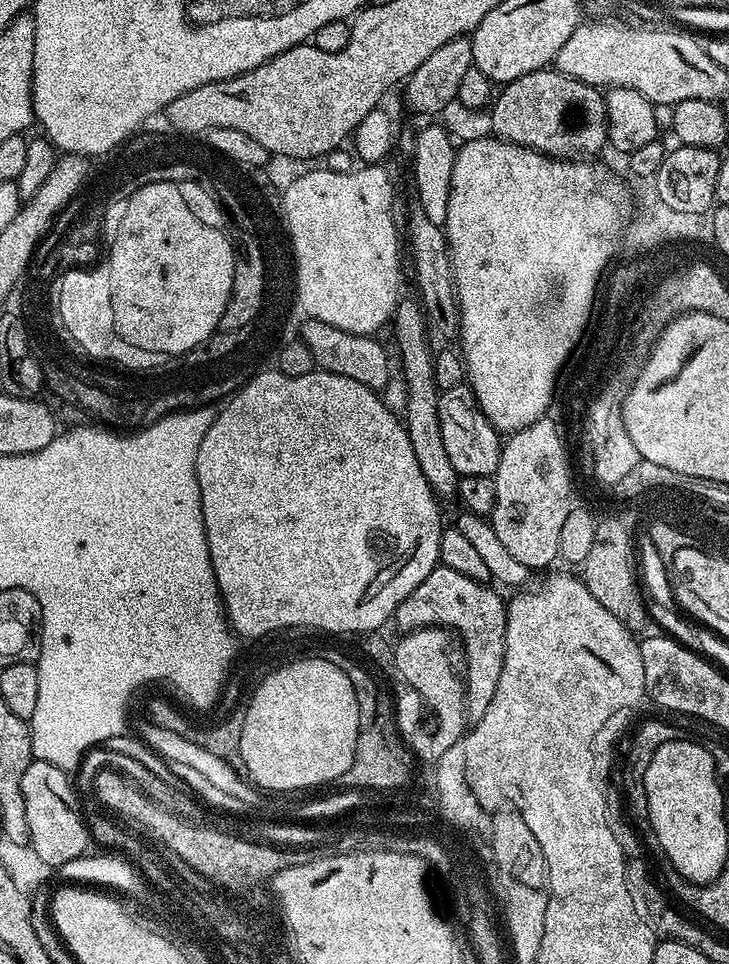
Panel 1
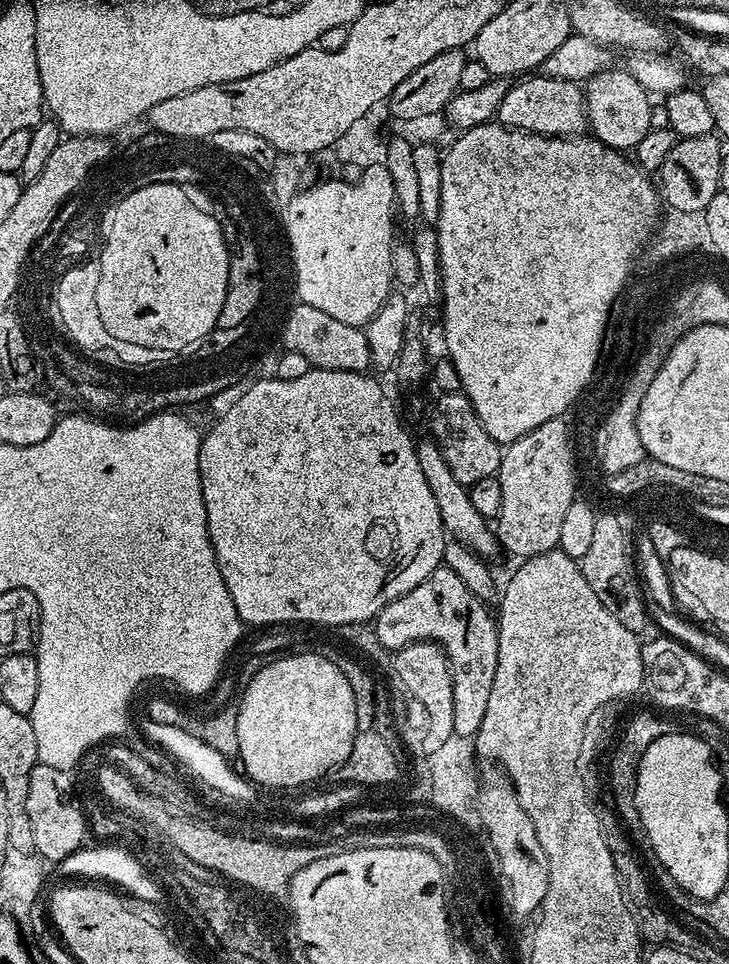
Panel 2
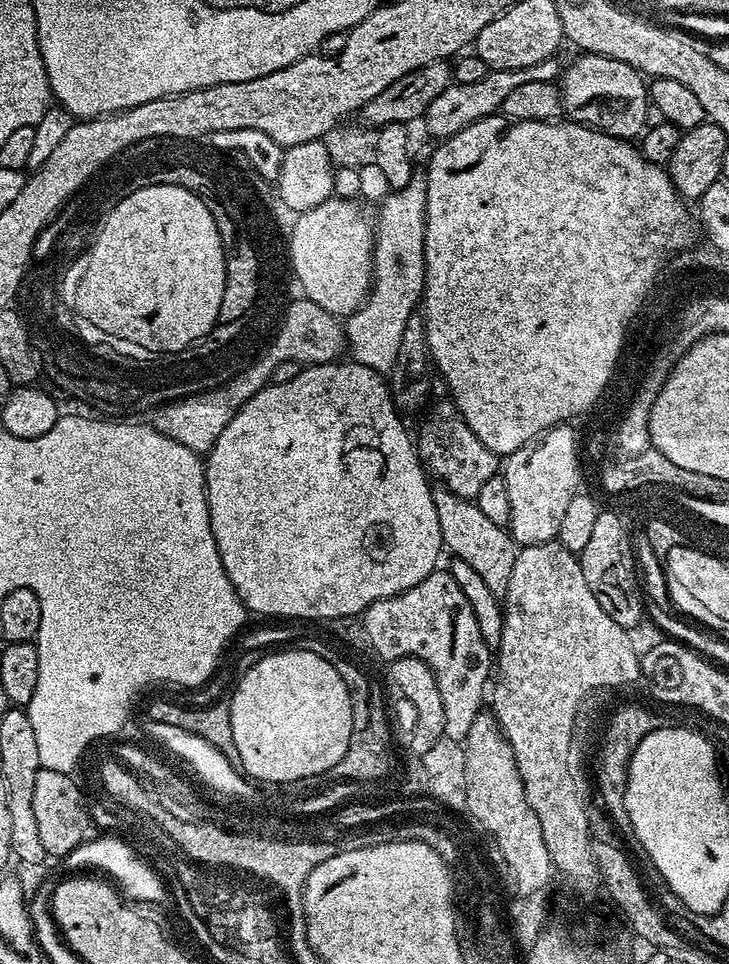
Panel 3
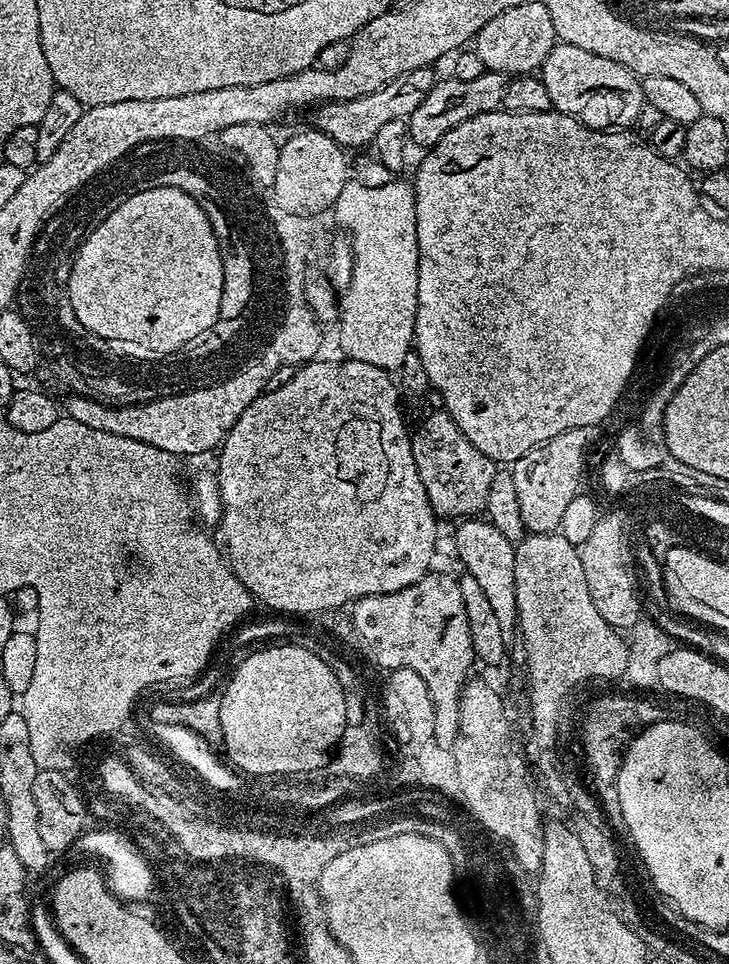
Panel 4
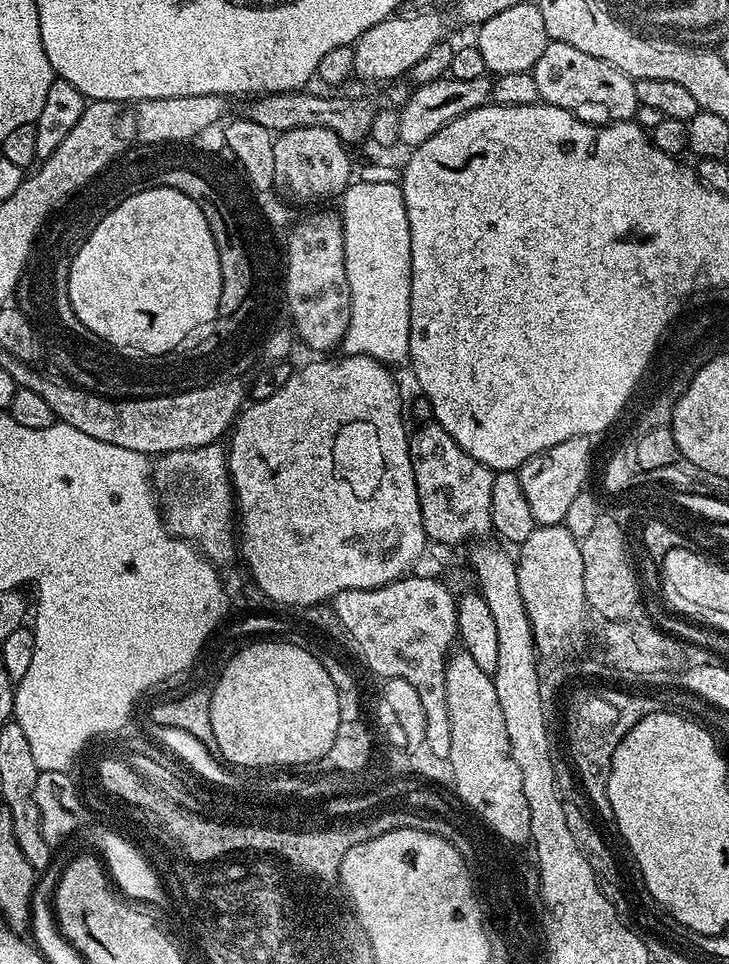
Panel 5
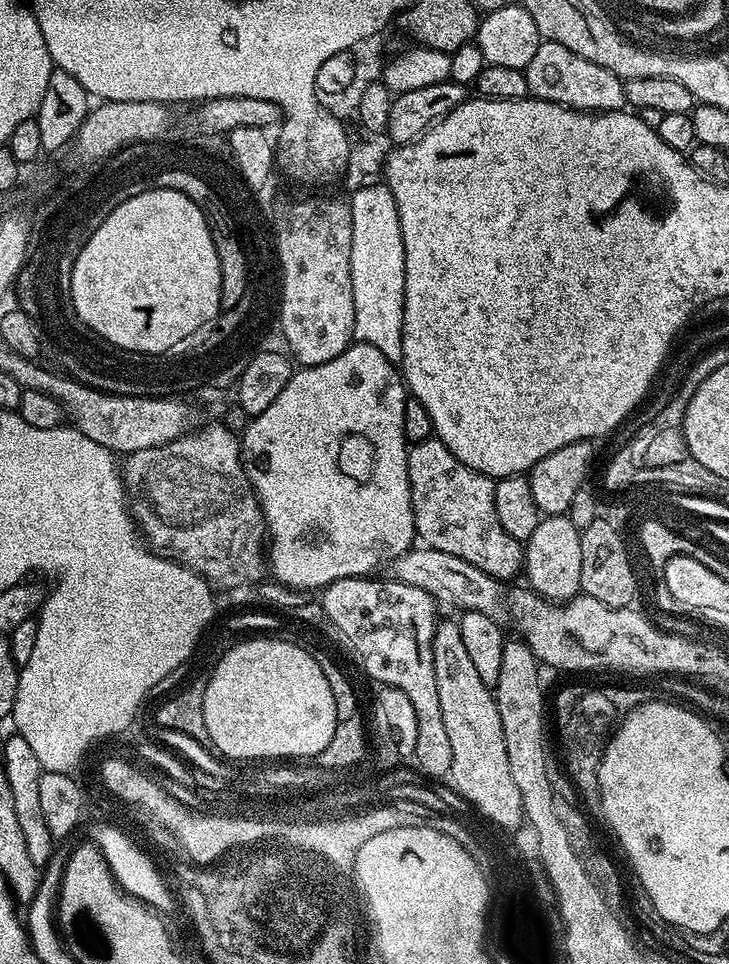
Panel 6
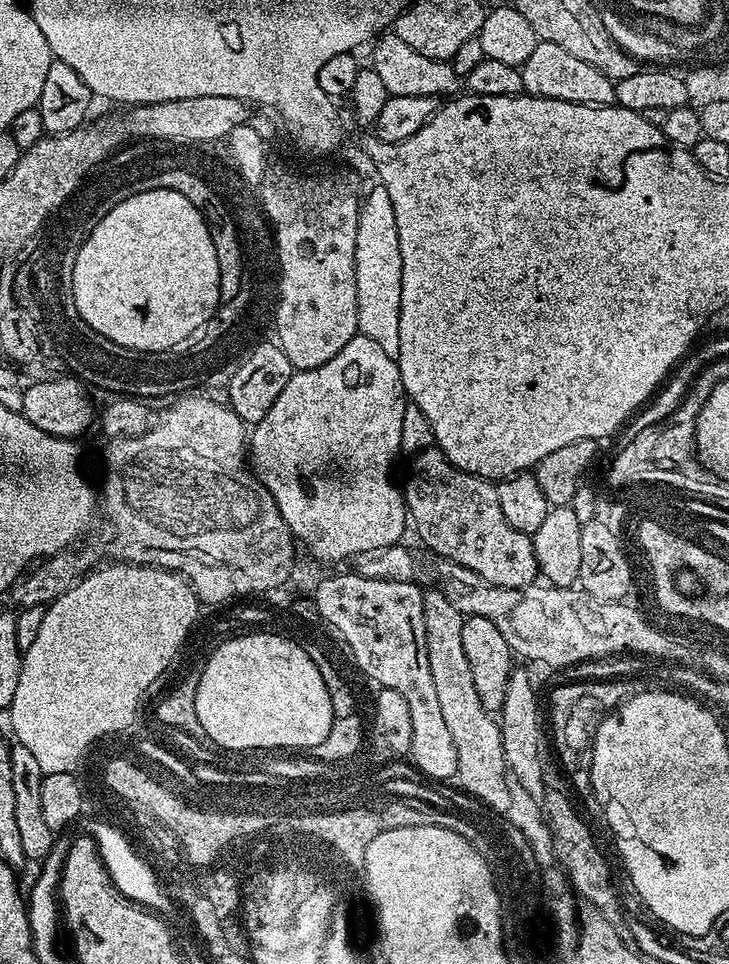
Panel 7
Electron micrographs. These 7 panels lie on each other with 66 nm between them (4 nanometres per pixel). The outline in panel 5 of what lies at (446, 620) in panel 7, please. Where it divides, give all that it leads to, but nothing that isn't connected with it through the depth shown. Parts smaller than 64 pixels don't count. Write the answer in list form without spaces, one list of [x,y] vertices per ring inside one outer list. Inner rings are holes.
[[[464,647],[449,651],[444,665],[446,670],[446,708],[450,710],[450,754],[447,767],[452,767],[452,784],[455,795],[461,805],[475,804],[484,816],[503,833],[514,840],[530,839],[530,805],[526,802],[526,794],[522,791],[522,770],[518,770],[518,762],[514,762],[514,754],[510,750],[510,738],[506,735],[506,718],[502,715],[502,706],[498,702],[498,690],[494,690],[491,675],[470,658]]]

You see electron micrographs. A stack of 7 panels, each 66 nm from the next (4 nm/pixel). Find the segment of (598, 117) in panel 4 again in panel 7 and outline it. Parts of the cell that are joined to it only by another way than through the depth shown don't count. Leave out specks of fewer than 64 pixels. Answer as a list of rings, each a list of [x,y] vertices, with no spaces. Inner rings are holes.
[[[541,40],[534,46],[530,58],[519,67],[522,74],[524,92],[530,96],[554,98],[575,104],[594,104],[597,106],[612,106],[616,104],[616,86],[602,70],[594,70],[590,62],[582,62],[582,58],[574,58],[562,46],[554,46],[554,42]]]

